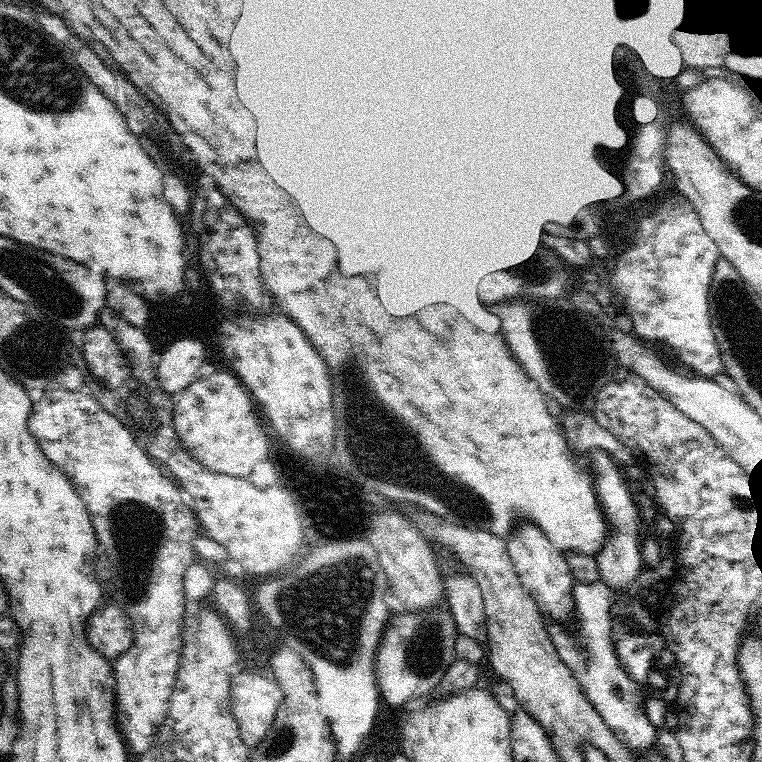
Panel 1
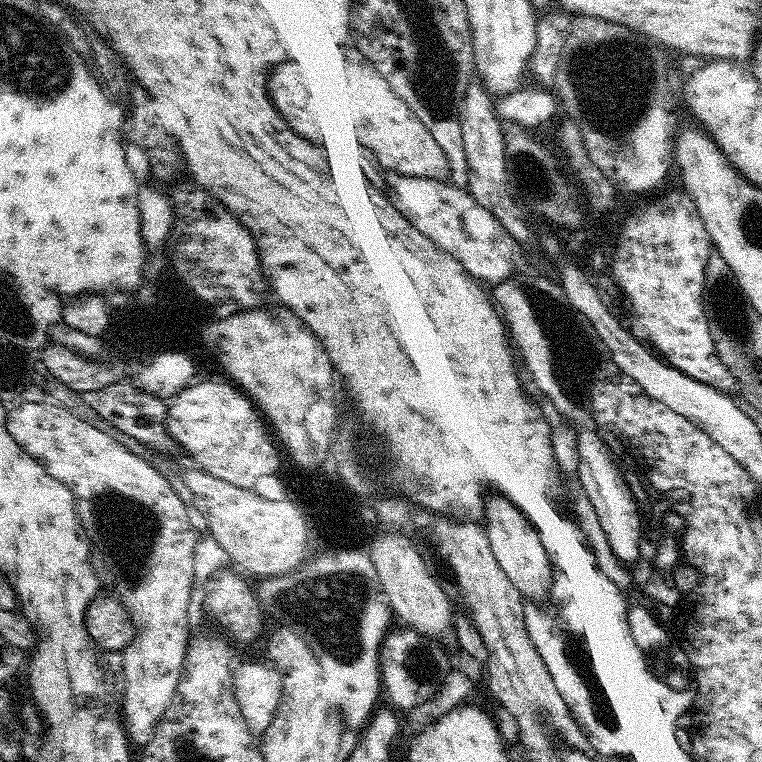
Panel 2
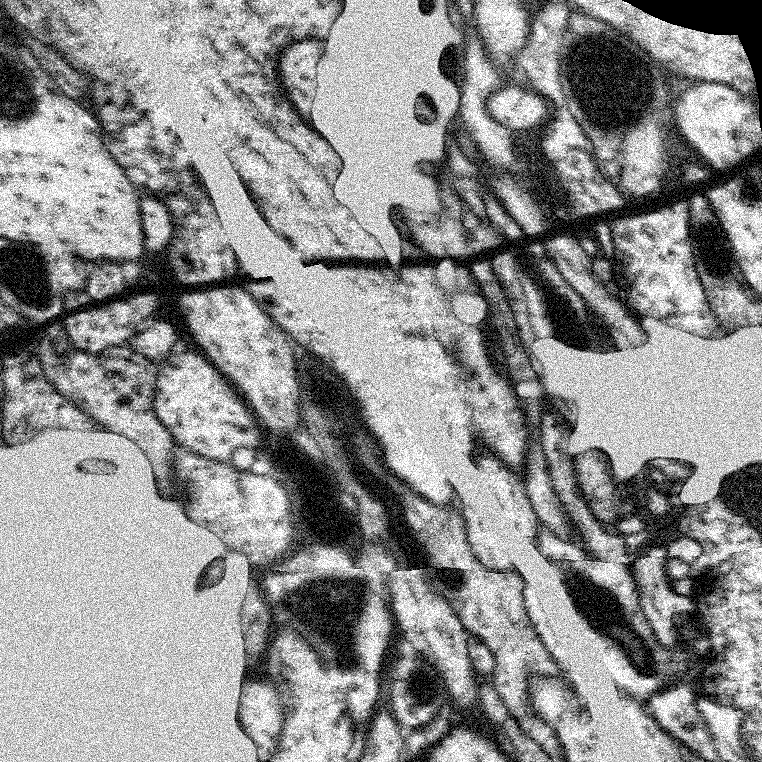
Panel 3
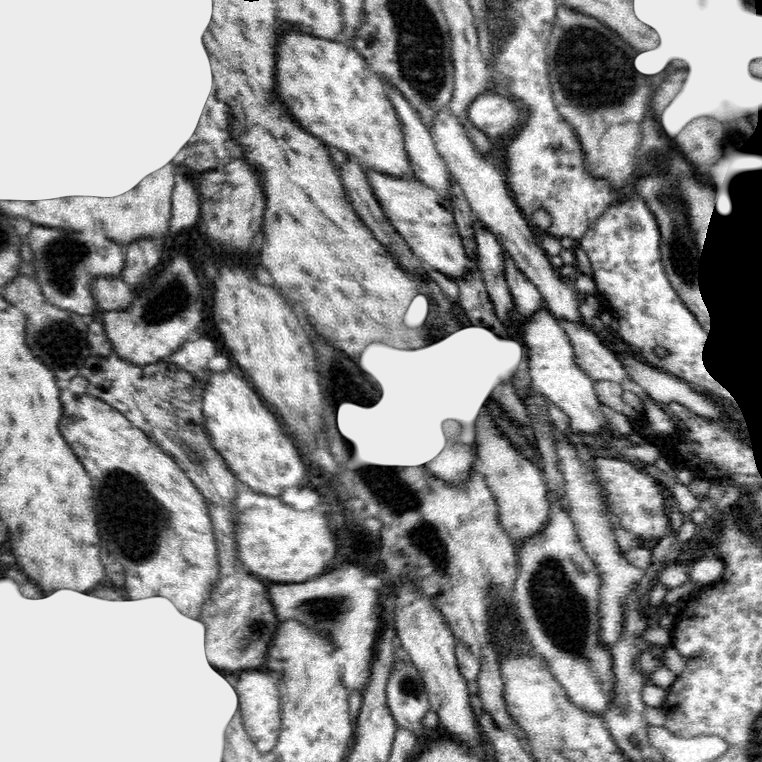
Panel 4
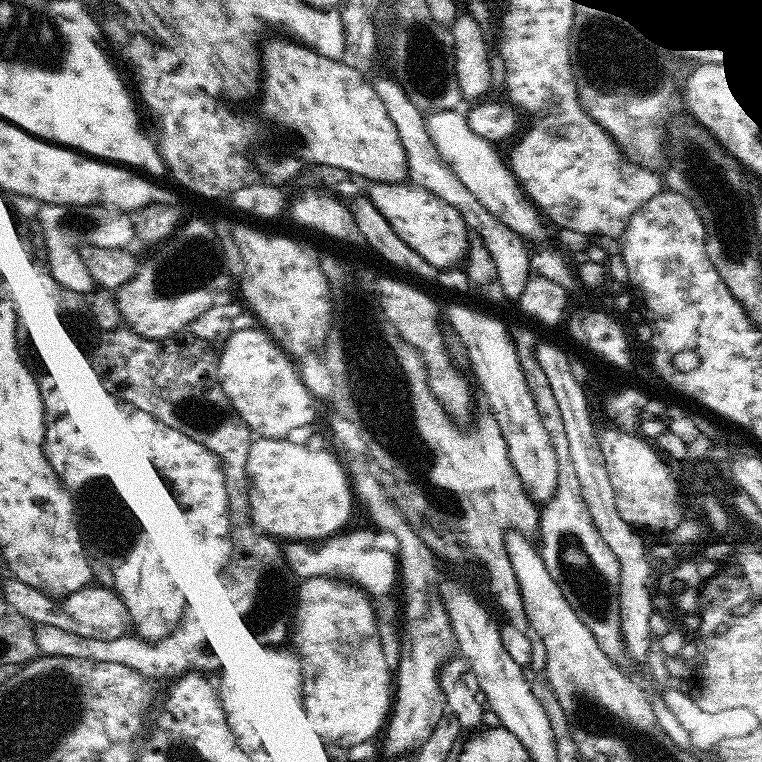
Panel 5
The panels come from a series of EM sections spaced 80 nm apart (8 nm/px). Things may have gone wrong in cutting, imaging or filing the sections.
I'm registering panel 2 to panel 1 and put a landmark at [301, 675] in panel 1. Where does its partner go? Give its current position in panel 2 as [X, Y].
[300, 668]

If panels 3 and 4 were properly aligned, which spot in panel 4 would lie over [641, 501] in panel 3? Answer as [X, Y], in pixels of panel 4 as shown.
[666, 516]

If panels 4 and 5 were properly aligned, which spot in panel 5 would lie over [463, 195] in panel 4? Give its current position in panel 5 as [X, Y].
[474, 201]

